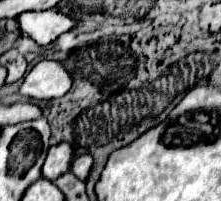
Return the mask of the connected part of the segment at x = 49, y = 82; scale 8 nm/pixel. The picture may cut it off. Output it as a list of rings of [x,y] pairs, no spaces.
[[[40,61],[24,77],[20,85],[20,95],[32,99],[54,99],[62,97],[72,87],[70,73],[58,61]]]

